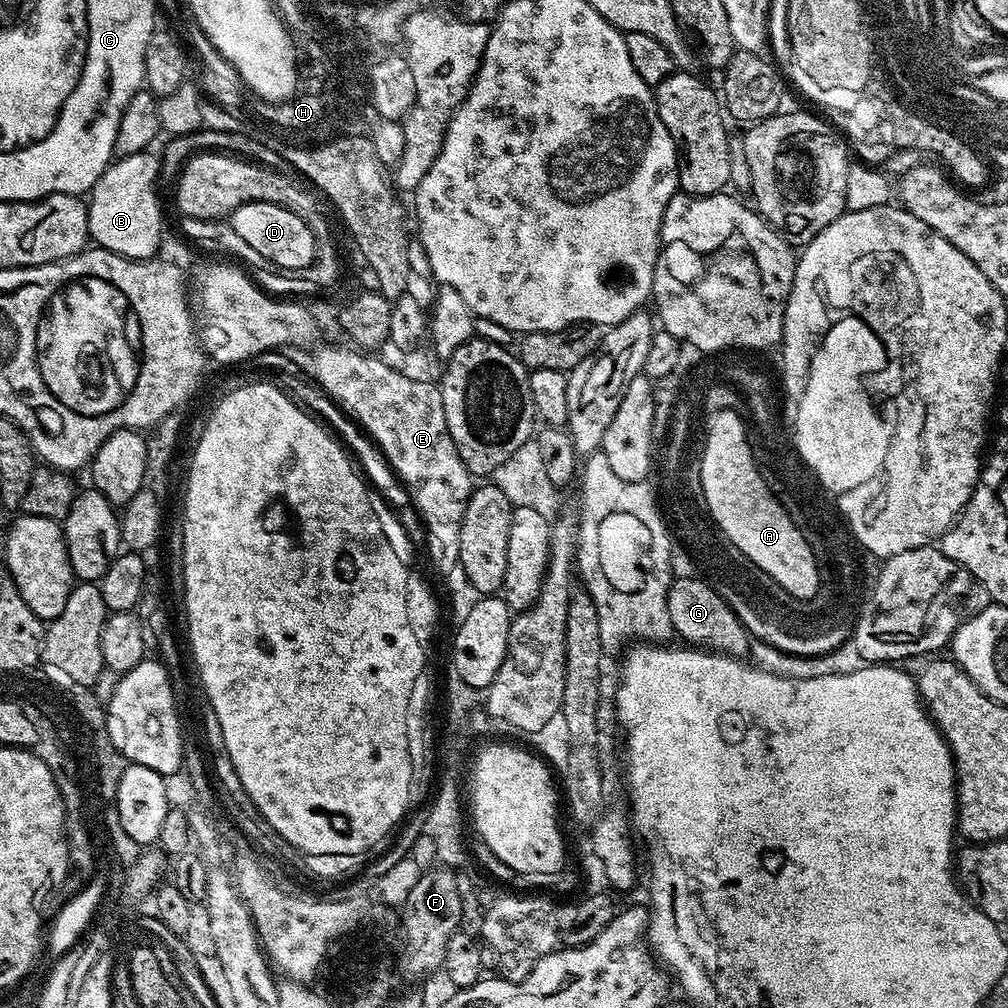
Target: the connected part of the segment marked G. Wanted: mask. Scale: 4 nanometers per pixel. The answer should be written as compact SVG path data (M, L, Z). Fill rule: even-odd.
M673 579L668 591L668 609L670 610L672 631L677 637L681 636L684 639L681 641L685 645L700 646L705 640L708 643L705 645L709 649L721 654L737 658L745 655L743 652L748 648L750 634L716 591L709 591L705 585L693 583L693 580Z

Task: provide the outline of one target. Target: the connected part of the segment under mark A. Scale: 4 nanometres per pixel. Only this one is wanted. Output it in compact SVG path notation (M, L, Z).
M731 408L713 412L707 417L707 436L701 454L700 477L706 494L708 515L778 586L782 586L799 600L811 600L819 590L819 572L814 554L803 537L802 531L791 520L782 502L775 496L767 479L755 464L748 441L748 430L743 415Z

